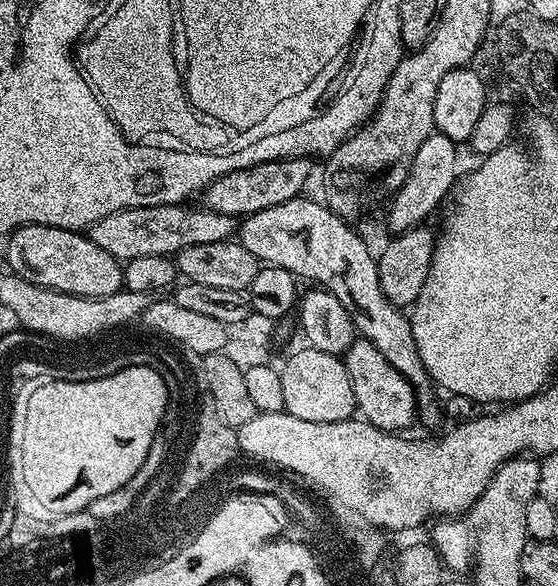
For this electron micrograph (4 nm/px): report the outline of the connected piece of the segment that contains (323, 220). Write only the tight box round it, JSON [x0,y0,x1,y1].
[236,194,443,423]

